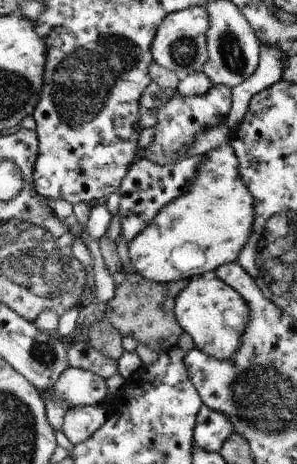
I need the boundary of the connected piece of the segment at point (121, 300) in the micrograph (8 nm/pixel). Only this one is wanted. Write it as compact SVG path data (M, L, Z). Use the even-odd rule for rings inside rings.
M133 272L124 277L119 286L115 287L114 297L104 305L105 317L121 333L122 337L133 337L139 344L152 348L162 355L176 347L178 337L182 335L175 316L175 299L177 295L198 277L183 279L175 282L153 282Z

